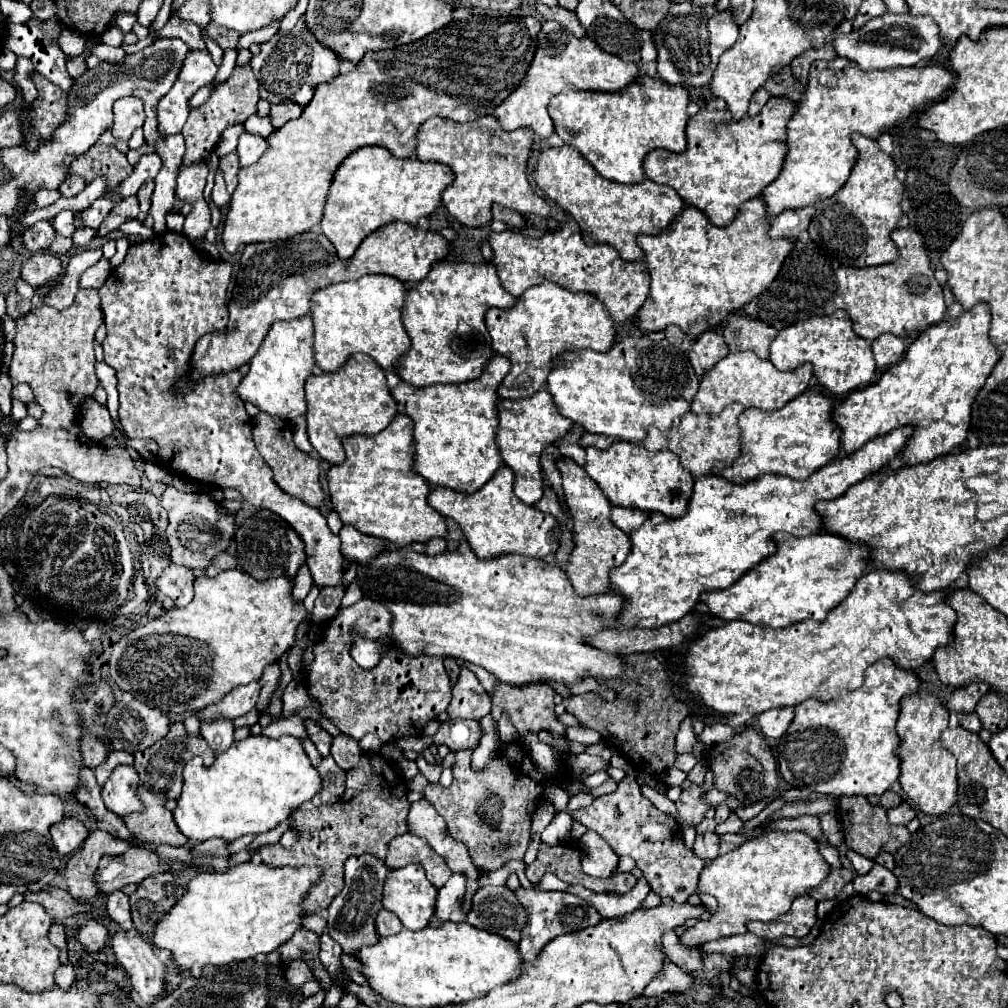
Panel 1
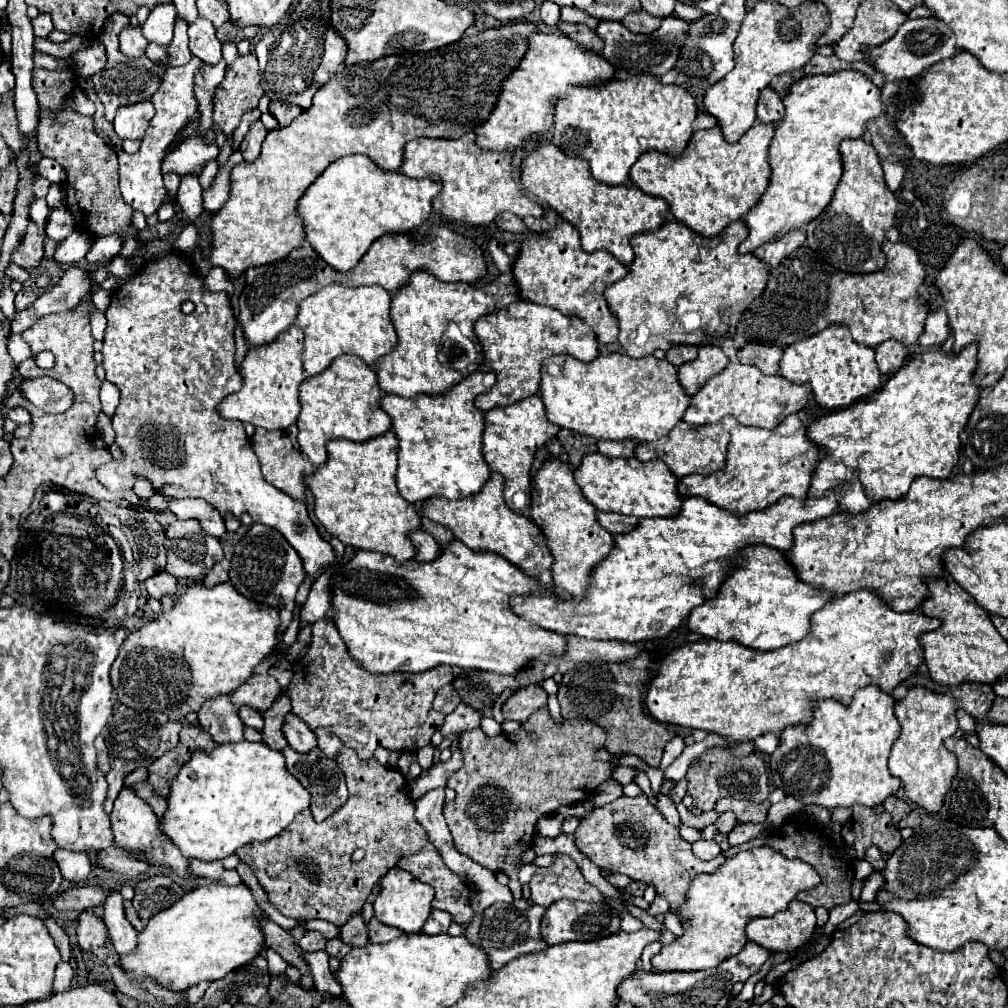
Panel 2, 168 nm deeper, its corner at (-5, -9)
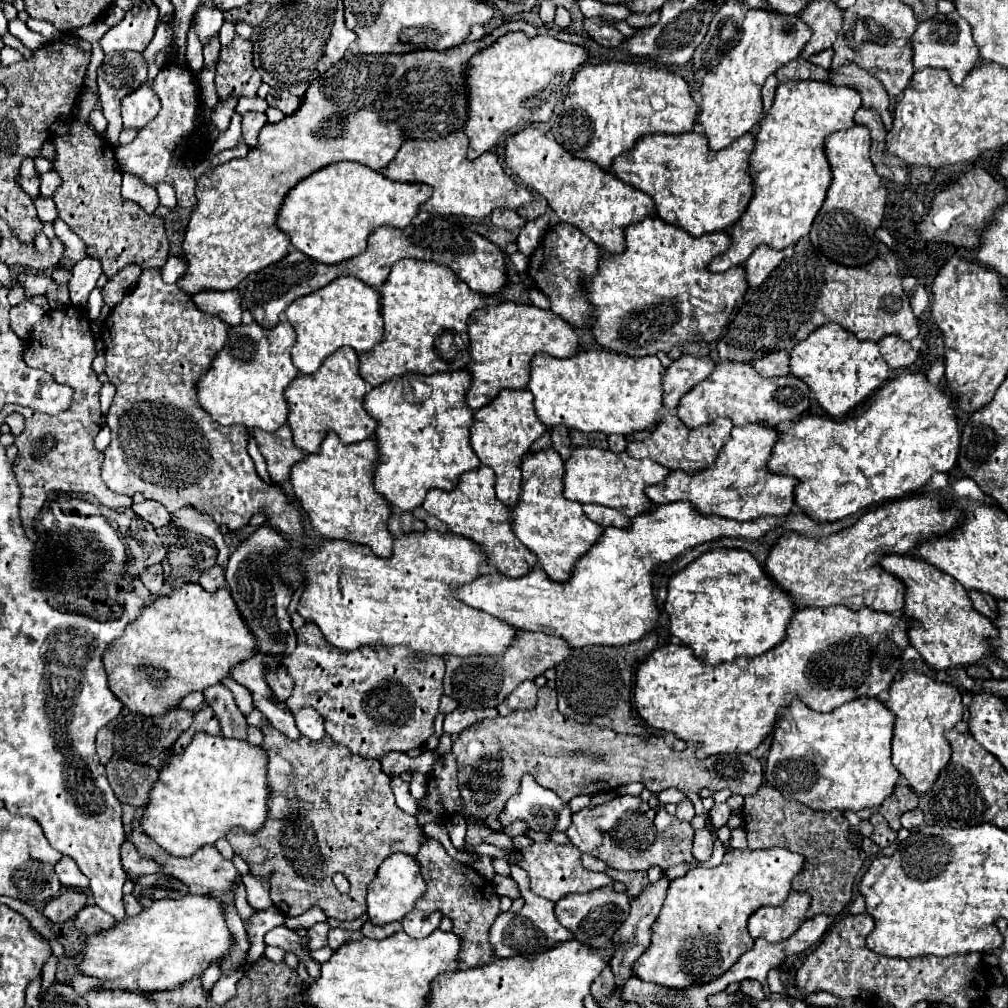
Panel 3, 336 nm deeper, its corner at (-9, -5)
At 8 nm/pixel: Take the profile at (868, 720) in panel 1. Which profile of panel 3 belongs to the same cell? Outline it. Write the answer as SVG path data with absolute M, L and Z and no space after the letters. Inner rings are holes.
M799 698L793 700L793 708L777 720L775 738L769 748L769 776L765 764L765 780L769 786L781 790L785 798L797 800L813 810L853 810L879 806L895 788L899 772L891 764L891 740L893 740L895 714L877 698L857 698L837 710L823 714L809 710Z

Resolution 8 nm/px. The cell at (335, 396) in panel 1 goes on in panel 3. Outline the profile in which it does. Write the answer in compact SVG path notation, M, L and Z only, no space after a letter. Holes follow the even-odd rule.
M345 346L339 348L335 354L325 358L321 368L313 374L299 374L289 388L285 390L285 398L289 400L289 420L287 424L293 430L293 442L309 452L315 454L329 430L337 432L343 444L363 442L367 438L373 438L377 430L377 420L365 414L365 392L373 390L361 374L359 374L359 356L353 348Z

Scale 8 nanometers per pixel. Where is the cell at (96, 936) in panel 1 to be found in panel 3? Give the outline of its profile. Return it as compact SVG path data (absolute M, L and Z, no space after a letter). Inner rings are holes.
M89 904L85 906L77 916L75 916L75 926L79 932L83 932L85 936L91 936L91 934L97 934L97 932L105 932L109 928L113 928L115 920L105 912L101 910L99 906L95 904Z

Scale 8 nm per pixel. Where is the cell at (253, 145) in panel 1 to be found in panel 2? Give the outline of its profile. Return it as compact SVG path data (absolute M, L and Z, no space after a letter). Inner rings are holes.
M255 120L255 122L251 124L247 136L243 138L241 146L239 146L239 150L241 150L241 154L243 154L243 158L245 158L247 162L253 162L253 160L259 156L261 144L263 144L263 140L265 140L265 134L267 134L267 130L265 130L265 126L261 124L261 120Z

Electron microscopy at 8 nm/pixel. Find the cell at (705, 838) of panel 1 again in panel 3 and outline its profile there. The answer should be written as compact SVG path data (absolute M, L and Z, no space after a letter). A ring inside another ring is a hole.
M701 828L695 832L695 840L693 840L693 856L699 860L699 862L707 862L711 858L711 852L713 852L713 836L707 828Z

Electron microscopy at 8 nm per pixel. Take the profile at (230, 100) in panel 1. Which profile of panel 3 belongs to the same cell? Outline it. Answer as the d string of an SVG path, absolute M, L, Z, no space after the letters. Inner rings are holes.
M235 36L235 40L227 46L221 48L221 56L217 62L215 70L215 86L219 100L229 100L229 98L241 98L241 96L257 96L257 90L261 86L261 76L253 66L253 46L249 40L243 40L241 36Z

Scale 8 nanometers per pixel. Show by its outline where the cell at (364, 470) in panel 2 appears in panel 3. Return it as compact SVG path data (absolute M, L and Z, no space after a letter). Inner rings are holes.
M329 432L321 442L319 454L309 454L291 470L291 484L307 512L313 528L325 538L345 538L361 542L381 558L393 552L393 534L387 524L391 504L375 490L373 474L379 464L377 440L369 438L355 444L343 444L335 432Z

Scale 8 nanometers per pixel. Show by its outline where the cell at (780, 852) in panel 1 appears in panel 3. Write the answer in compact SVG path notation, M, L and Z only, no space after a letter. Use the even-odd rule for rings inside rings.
M769 848L769 850L731 850L723 856L723 862L715 868L705 866L691 868L683 878L677 878L669 884L667 898L653 926L651 946L633 964L635 974L641 980L669 988L685 988L721 976L737 962L741 954L745 954L753 946L753 938L749 938L747 932L749 916L767 904L781 906L791 890L791 880L803 870L803 866L805 858L801 854L789 852L785 848Z

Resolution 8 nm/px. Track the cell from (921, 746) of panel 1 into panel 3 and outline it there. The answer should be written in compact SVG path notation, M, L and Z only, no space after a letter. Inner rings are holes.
M907 672L901 680L891 684L889 700L885 706L895 714L893 766L917 792L925 794L937 780L937 772L941 772L951 758L951 746L945 740L945 732L963 720L959 688L953 684L937 682L921 672Z

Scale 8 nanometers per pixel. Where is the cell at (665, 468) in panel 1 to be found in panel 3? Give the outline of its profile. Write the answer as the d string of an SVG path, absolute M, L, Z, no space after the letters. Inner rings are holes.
M581 446L571 452L571 458L565 462L565 498L577 500L581 504L595 502L609 508L619 510L621 514L635 518L637 514L645 514L651 510L649 498L645 498L645 488L657 482L663 482L669 476L669 470L651 458L635 460L627 452L611 452L603 448Z

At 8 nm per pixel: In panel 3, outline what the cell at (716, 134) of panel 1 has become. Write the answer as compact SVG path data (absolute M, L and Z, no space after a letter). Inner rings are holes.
M747 132L729 148L711 150L705 134L649 134L637 142L629 154L613 160L613 172L623 182L649 194L657 204L657 216L675 224L691 236L731 230L753 198L753 178L749 174L749 156L755 146L755 134Z

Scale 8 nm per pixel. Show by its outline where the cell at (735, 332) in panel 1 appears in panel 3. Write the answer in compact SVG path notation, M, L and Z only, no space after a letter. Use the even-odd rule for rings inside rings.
M773 352L767 356L769 362L759 362L755 364L755 370L765 376L765 378L771 378L771 376L787 376L789 374L789 354L787 352Z

